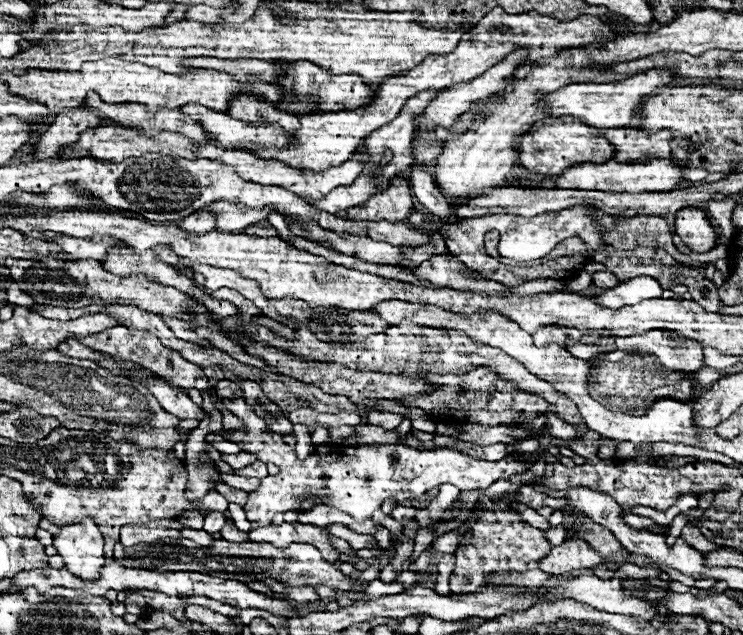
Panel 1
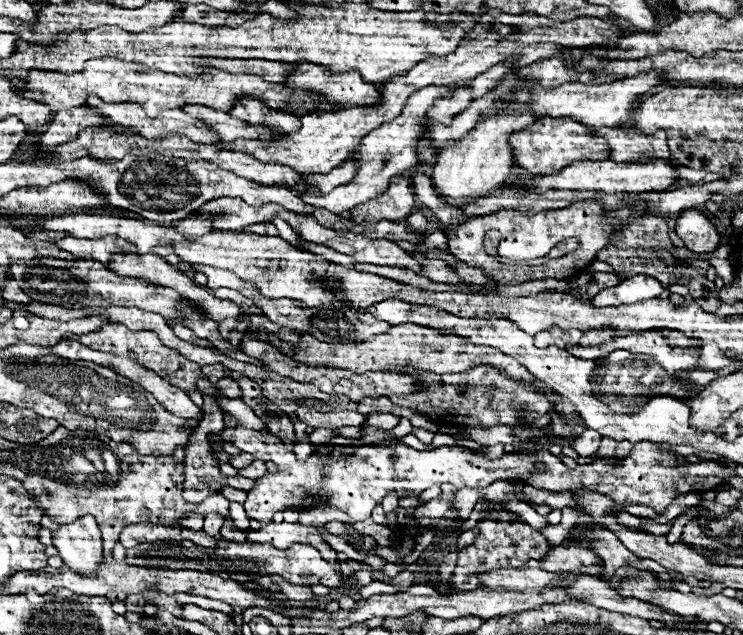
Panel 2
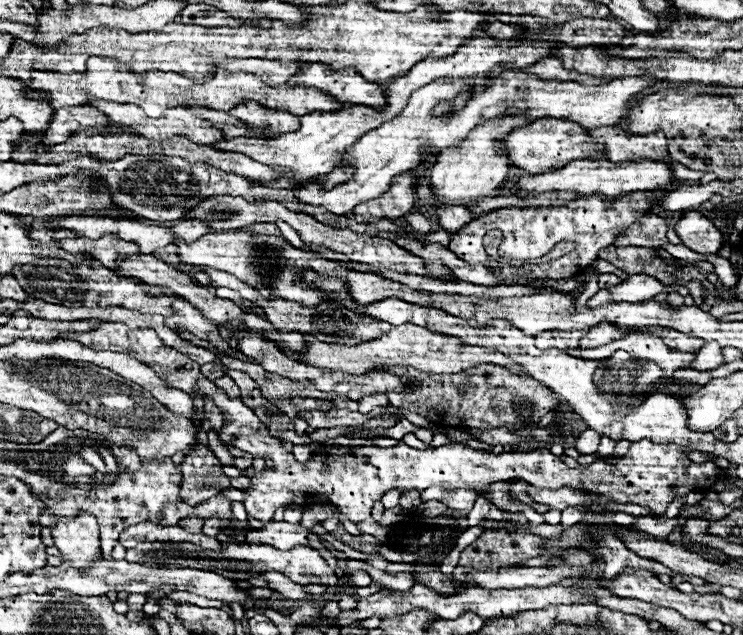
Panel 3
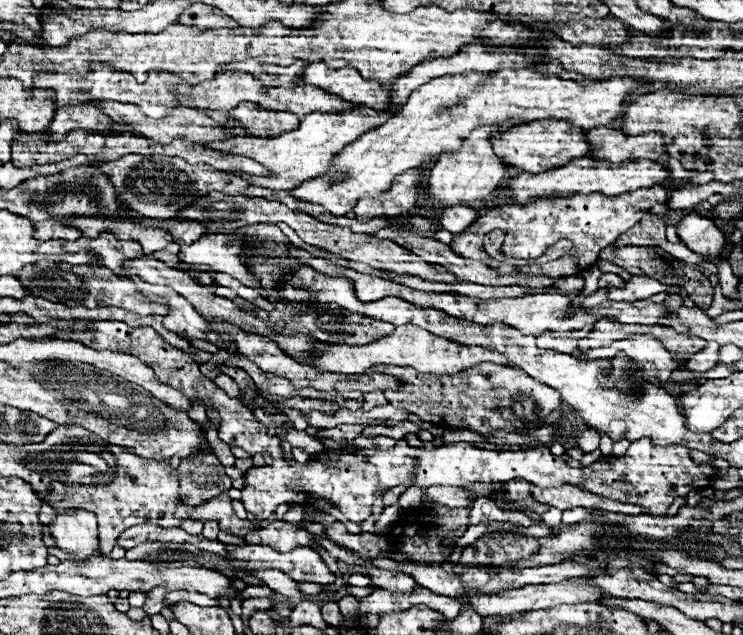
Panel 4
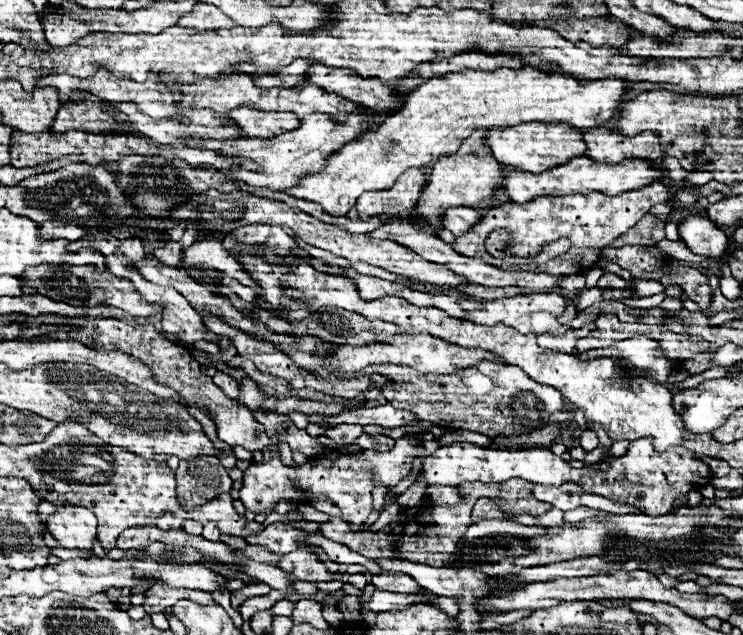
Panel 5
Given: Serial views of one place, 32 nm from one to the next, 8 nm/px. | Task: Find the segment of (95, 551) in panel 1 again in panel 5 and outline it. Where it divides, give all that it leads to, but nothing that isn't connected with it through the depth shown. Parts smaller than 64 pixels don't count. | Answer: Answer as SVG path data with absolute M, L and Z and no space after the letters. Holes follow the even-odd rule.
M56 508L46 526L62 548L92 550L92 544L96 542L96 516L88 508Z

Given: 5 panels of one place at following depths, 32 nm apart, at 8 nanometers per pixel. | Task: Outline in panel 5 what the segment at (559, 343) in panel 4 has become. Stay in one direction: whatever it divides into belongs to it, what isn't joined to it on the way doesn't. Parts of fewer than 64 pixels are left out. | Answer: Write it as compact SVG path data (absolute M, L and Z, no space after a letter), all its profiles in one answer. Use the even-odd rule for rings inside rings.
M588 324L588 326L580 328L580 330L567 330L564 334L560 334L560 336L542 334L542 336L538 336L538 346L570 354L576 348L576 340L582 338L582 336L588 336L592 330L594 330L594 324Z

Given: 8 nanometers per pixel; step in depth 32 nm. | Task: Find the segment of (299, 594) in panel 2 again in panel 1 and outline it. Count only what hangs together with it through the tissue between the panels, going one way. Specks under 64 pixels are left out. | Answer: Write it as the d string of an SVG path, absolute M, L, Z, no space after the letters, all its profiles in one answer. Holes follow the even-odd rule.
M286 588L286 590L288 590L288 598L290 598L290 600L302 602L302 604L318 602L318 600L320 600L320 596L316 594L314 588Z

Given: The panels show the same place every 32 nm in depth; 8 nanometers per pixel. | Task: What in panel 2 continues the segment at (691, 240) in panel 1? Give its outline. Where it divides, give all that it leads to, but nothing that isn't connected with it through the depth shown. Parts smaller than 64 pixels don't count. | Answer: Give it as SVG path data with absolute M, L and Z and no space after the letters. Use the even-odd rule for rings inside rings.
M700 210L680 212L674 230L684 240L686 248L692 252L698 252L698 254L712 252L720 244L720 234L716 232L714 224Z

